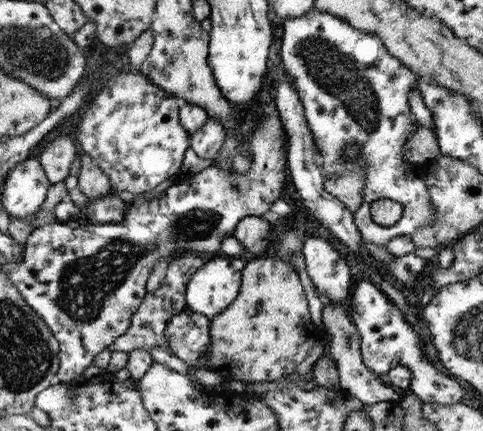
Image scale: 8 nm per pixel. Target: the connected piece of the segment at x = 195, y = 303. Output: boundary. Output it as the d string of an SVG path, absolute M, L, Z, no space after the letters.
M227 256L216 258L202 265L189 281L186 294L187 308L197 314L205 315L211 320L220 315L236 300L241 290L241 278L247 263L248 260L244 258Z

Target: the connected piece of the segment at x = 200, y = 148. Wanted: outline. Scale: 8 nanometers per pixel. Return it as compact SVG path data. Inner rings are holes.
M206 118L206 122L190 135L190 148L200 158L213 160L220 146L224 145L226 133L225 126L218 119Z

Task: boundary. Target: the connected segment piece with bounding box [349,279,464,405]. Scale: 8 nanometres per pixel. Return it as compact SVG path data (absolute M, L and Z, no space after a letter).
M370 280L358 281L354 286L353 302L349 307L353 324L361 340L361 353L367 367L378 375L388 374L396 365L407 366L413 372L412 393L424 403L453 405L460 403L464 388L452 377L438 372L424 356L422 339L414 332L406 315L375 283Z

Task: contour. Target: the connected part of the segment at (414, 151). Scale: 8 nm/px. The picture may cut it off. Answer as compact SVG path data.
M425 126L418 128L407 138L403 146L403 159L422 166L425 162L440 155L438 139L434 132Z

